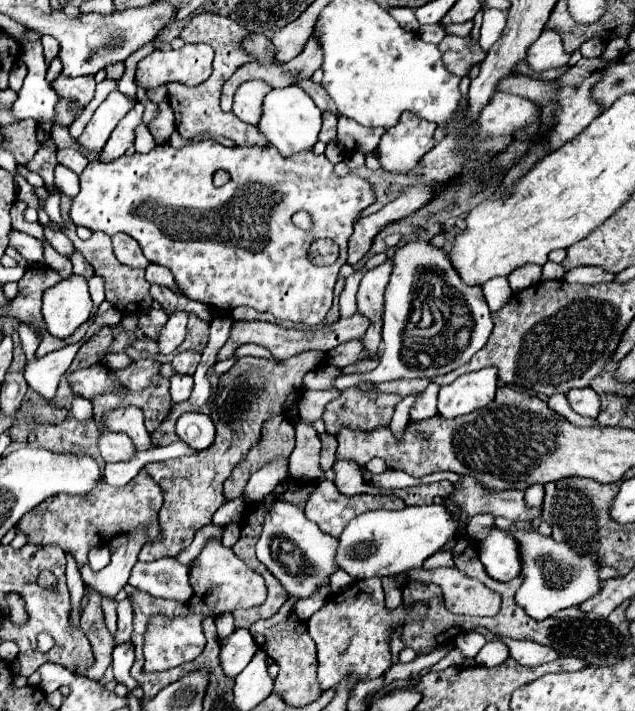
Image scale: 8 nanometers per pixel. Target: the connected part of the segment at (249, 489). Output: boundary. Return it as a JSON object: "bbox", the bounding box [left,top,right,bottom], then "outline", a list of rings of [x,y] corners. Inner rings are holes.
{"bbox":[244,460,288,504],"outline":[[[270,460],[264,468],[250,476],[244,492],[244,504],[264,500],[280,482],[284,482],[284,478],[288,478],[288,460]]]}

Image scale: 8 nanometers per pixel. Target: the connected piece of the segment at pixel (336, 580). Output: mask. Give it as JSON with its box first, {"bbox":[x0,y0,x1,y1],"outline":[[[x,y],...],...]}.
{"bbox":[330,570,354,594],"outline":[[[338,570],[338,572],[334,572],[334,574],[330,576],[330,586],[332,586],[332,592],[334,592],[334,594],[336,594],[336,592],[342,592],[344,588],[348,588],[352,582],[354,582],[354,580],[352,580],[350,576],[344,576],[342,570]]]}

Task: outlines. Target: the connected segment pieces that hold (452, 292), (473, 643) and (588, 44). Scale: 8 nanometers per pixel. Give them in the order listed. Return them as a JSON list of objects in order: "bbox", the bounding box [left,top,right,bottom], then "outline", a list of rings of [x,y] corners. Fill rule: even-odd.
[{"bbox":[334,240,492,391],"outline":[[[428,240],[410,242],[400,248],[394,258],[394,270],[386,288],[386,304],[384,304],[384,326],[382,326],[382,360],[376,370],[364,374],[341,374],[334,388],[342,391],[354,387],[361,382],[390,382],[400,378],[434,378],[442,376],[458,366],[466,364],[486,342],[492,332],[492,316],[488,304],[484,300],[480,286],[466,286],[456,270],[450,264],[450,258],[444,250],[432,248]]]},{"bbox":[456,632,486,658],"outline":[[[462,632],[458,638],[456,638],[456,646],[462,650],[462,654],[466,658],[474,658],[482,646],[486,644],[486,636],[480,634],[480,632]]]},{"bbox":[579,38,606,58],"outline":[[[592,38],[584,42],[579,49],[582,56],[586,58],[601,56],[605,50],[606,42],[604,41],[606,40],[601,38]]]}]

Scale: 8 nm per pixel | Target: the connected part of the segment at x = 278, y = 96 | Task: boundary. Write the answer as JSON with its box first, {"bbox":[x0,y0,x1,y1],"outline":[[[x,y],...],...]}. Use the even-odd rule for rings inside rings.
{"bbox":[258,86,322,156],"outline":[[[288,86],[288,88],[276,88],[264,98],[264,112],[258,130],[266,136],[270,144],[278,148],[282,156],[292,156],[296,152],[310,150],[314,146],[314,142],[318,140],[320,124],[322,124],[322,112],[316,108],[312,98],[300,86]]]}

